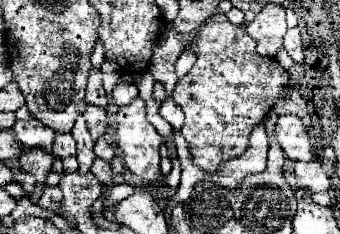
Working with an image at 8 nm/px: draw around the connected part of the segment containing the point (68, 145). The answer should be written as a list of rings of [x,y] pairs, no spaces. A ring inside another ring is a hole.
[[[57,134],[55,138],[55,156],[65,158],[65,156],[73,156],[75,154],[75,140],[71,134]]]

